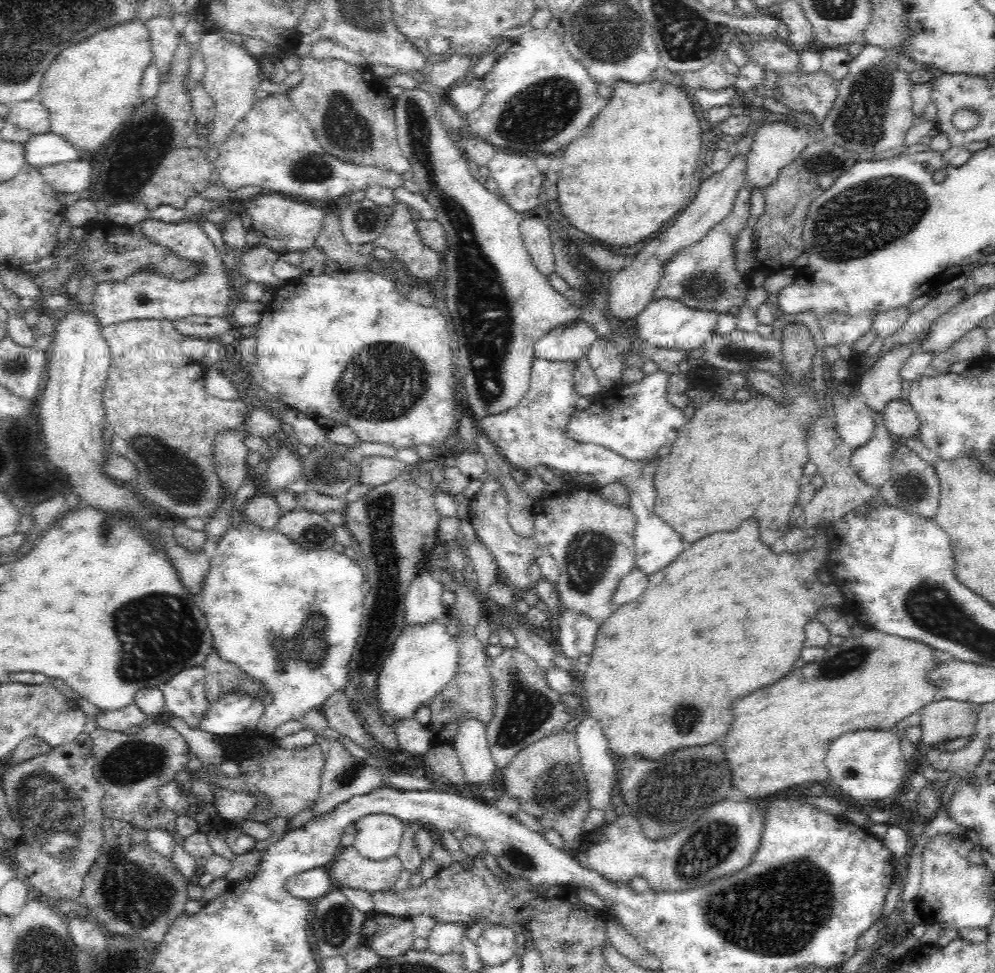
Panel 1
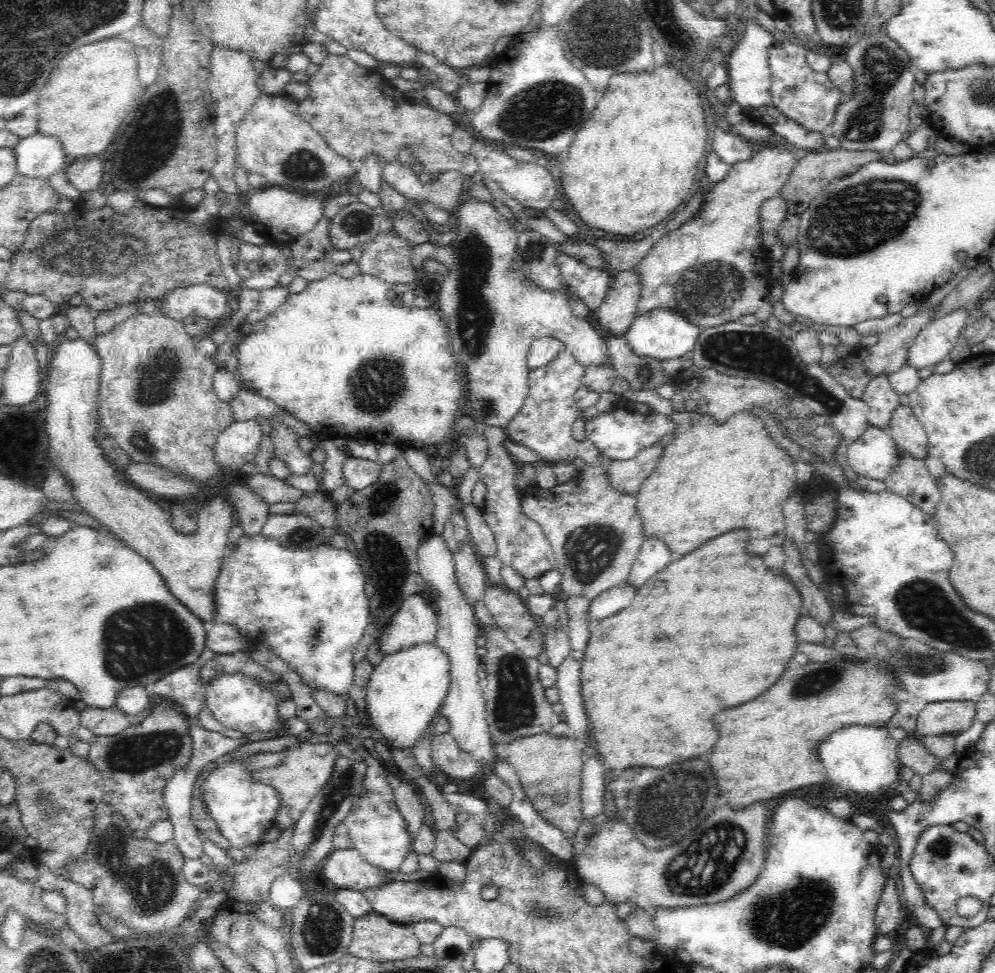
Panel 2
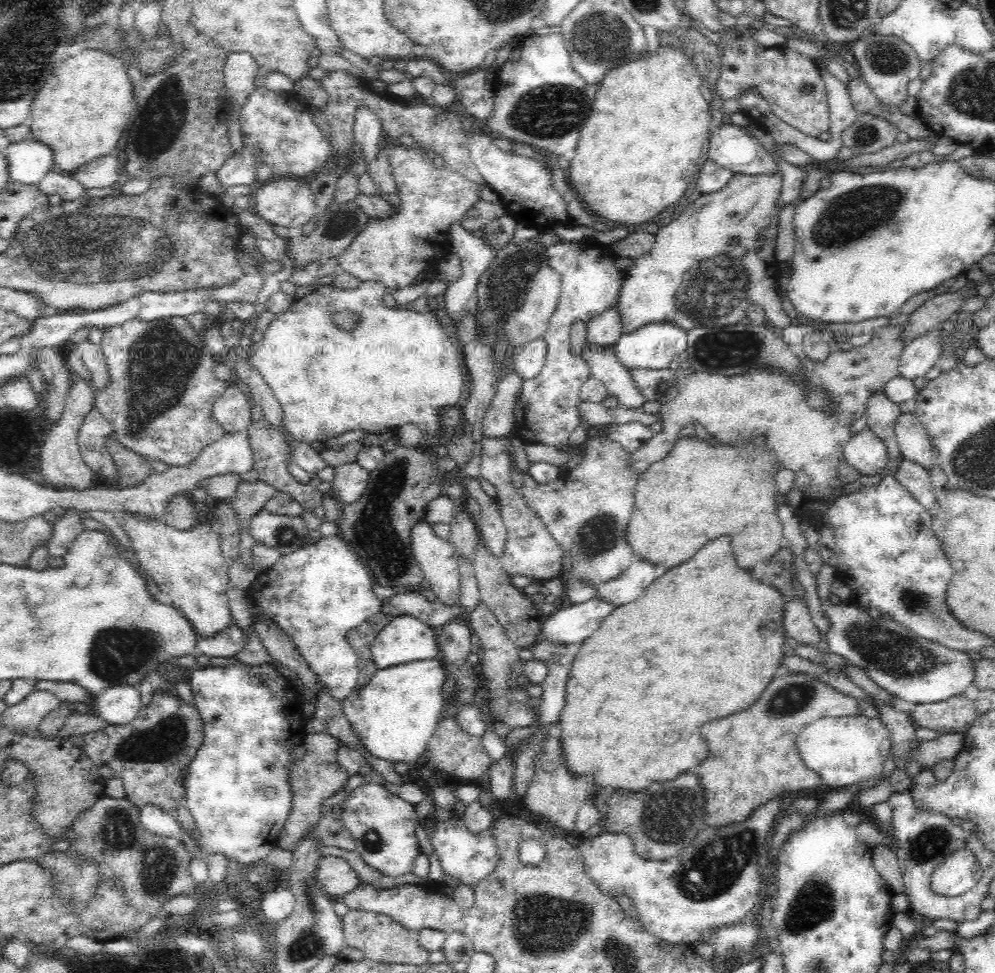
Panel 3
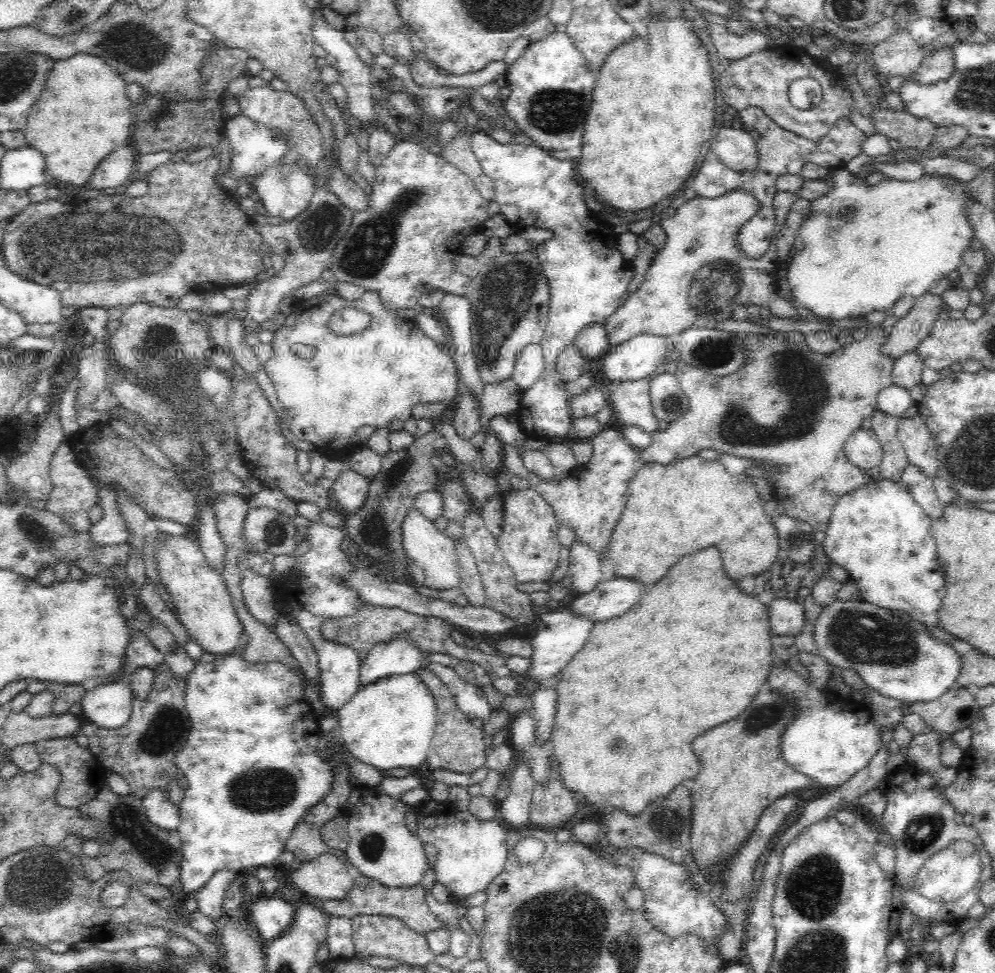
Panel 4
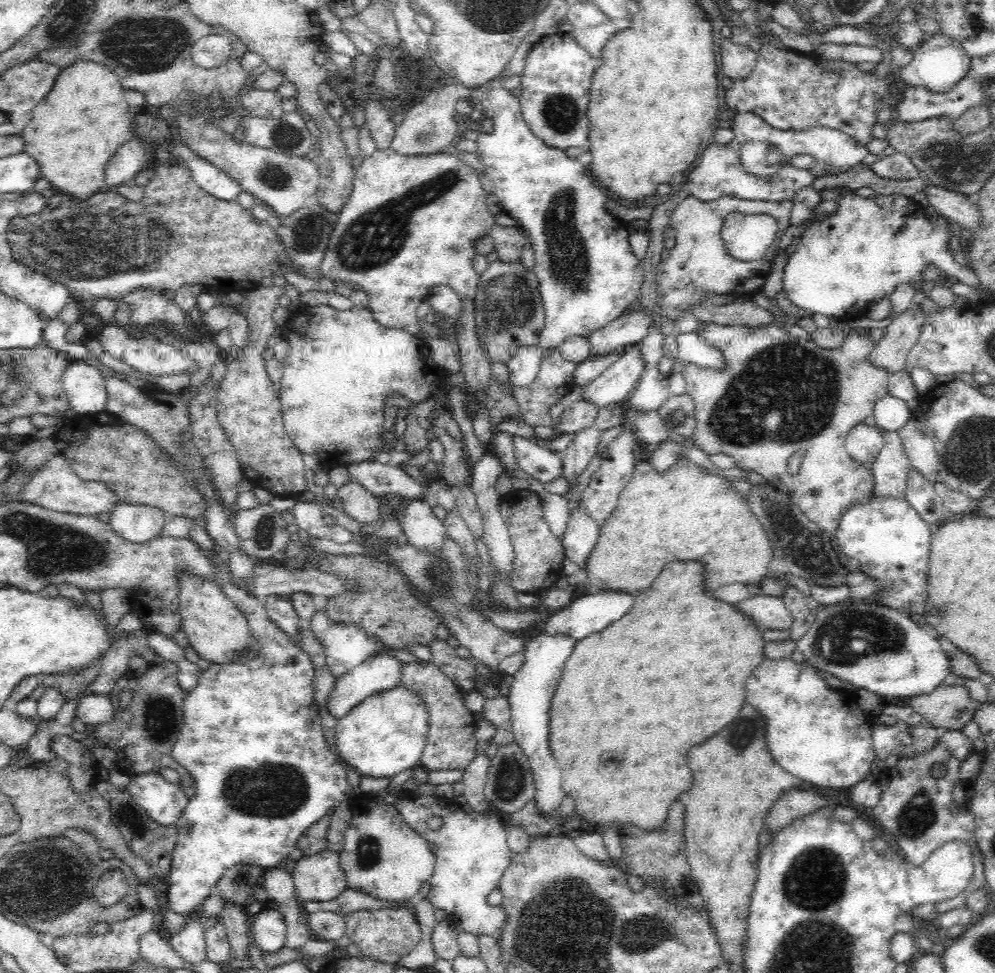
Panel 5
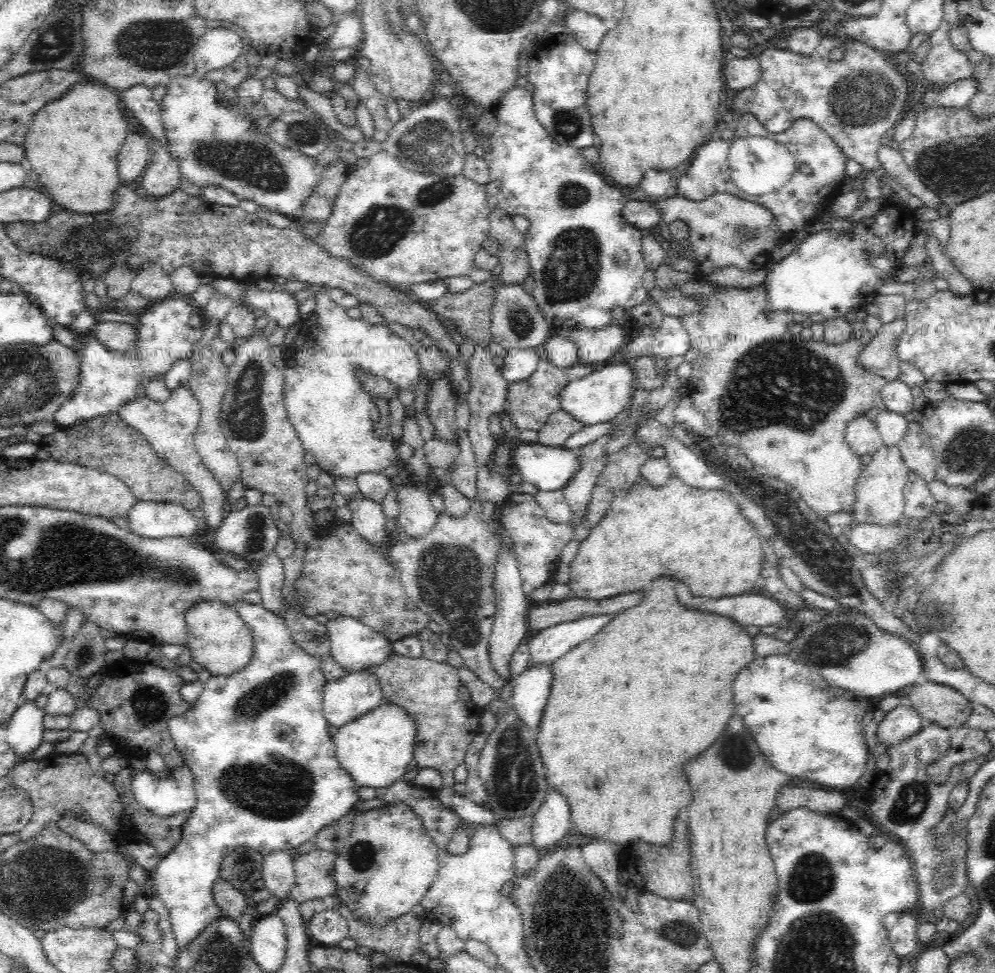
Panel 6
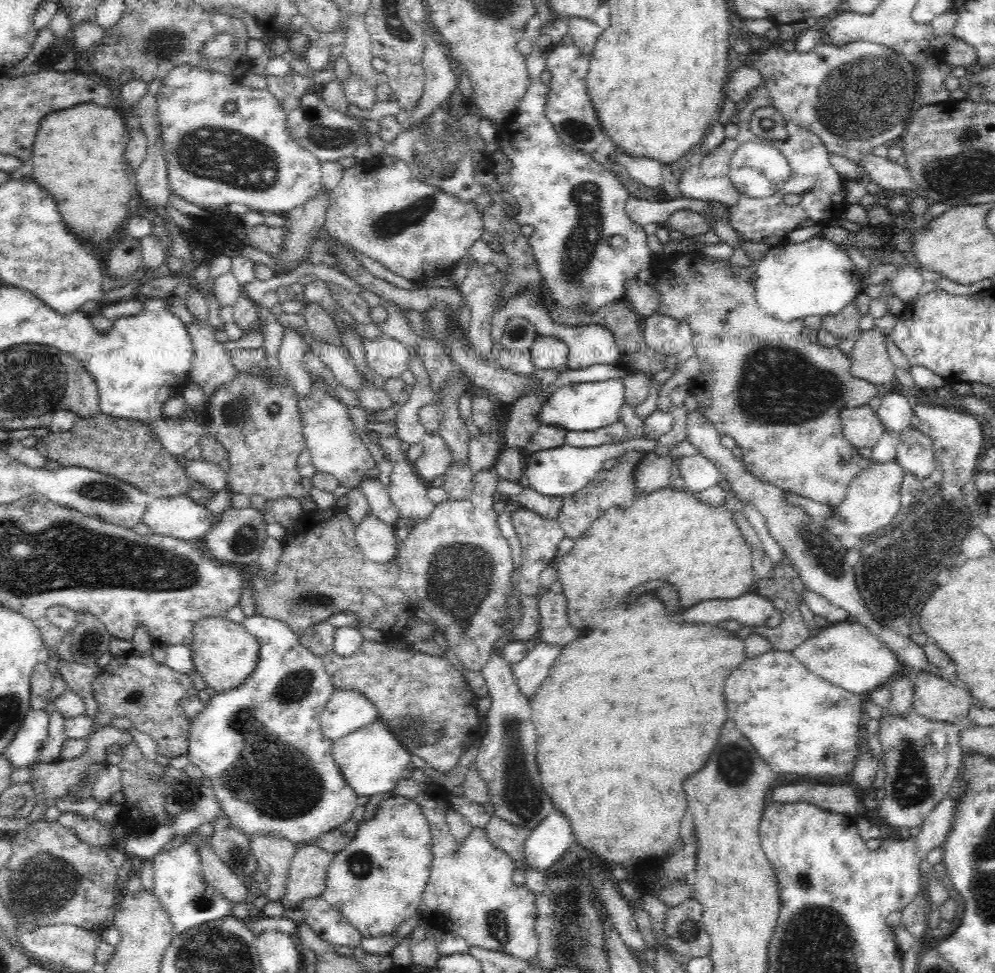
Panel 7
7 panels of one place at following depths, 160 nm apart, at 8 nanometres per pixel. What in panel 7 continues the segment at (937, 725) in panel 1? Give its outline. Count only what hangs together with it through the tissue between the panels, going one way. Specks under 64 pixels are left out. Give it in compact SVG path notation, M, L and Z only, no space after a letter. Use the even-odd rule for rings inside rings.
M930 673L911 677L913 708L917 715L934 722L957 724L966 719L973 707L973 698L967 688L952 684L948 679Z

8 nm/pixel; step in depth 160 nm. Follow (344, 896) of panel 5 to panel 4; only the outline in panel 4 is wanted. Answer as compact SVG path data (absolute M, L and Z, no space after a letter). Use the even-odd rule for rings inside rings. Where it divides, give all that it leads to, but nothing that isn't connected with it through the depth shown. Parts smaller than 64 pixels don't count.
M360 875L354 879L351 889L344 898L333 901L317 901L317 905L323 908L323 911L330 916L344 916L352 919L359 915L385 915L391 918L398 918L409 930L414 930L425 935L432 930L448 930L449 932L456 929L450 922L443 922L430 907L426 904L424 888L421 884L404 888L403 886L390 888L376 882L369 876Z

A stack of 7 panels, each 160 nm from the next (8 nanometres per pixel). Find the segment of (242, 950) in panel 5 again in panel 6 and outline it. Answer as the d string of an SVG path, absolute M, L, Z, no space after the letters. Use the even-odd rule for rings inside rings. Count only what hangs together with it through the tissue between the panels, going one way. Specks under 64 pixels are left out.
M219 878L214 883L213 897L222 915L239 925L247 910L247 896L230 882Z

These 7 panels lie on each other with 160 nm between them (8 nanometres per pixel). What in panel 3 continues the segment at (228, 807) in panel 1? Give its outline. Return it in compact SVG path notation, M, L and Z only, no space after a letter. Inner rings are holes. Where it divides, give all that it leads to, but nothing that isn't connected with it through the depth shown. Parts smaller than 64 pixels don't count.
M238 663L224 668L193 667L189 683L203 720L204 740L187 765L184 804L196 821L198 847L206 853L235 858L249 871L277 846L278 836L290 813L292 792L286 766L292 762L290 748L300 746L306 735L303 705L296 698L296 687L270 665Z

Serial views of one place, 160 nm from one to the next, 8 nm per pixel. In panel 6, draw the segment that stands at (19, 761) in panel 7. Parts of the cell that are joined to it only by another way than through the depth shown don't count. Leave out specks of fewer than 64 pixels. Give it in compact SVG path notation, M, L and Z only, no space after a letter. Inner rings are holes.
M34 701L19 704L16 710L12 712L12 716L10 716L10 720L8 721L8 726L5 728L7 732L6 741L21 759L31 752L34 752L36 748L38 748L38 745L43 742L42 718L45 716L44 708L38 707Z

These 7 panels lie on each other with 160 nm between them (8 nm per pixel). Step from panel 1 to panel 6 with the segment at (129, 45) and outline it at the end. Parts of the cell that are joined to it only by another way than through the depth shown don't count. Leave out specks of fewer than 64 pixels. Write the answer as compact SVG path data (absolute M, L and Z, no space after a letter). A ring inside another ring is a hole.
M88 77L82 78L66 94L62 94L56 101L46 104L38 113L34 114L32 124L29 126L28 132L26 132L26 136L24 136L24 144L22 146L25 152L25 158L31 164L31 171L38 175L38 189L43 189L44 191L44 188L46 188L48 192L45 193L50 194L52 200L58 202L66 210L72 210L72 212L78 212L78 214L96 214L98 212L104 212L112 204L112 194L120 185L120 181L118 181L118 167L116 167L116 164L118 164L117 154L120 152L120 148L129 134L125 116L122 115L124 109L120 108L121 100L119 93L120 91L98 80L88 79Z

